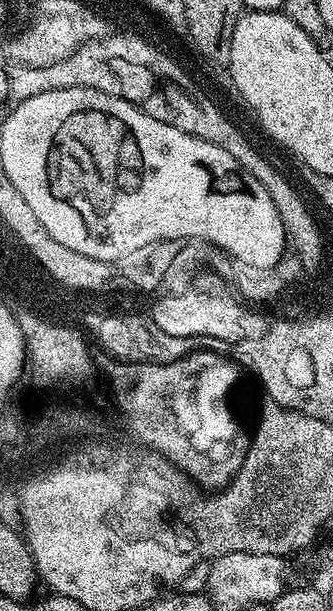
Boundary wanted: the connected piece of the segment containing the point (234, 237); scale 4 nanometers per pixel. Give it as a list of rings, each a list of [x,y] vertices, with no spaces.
[[[158,121],[158,131],[142,131],[140,171],[134,171],[134,189],[126,193],[124,203],[118,201],[118,211],[110,213],[110,227],[126,235],[126,243],[130,243],[134,255],[126,255],[126,259],[130,259],[130,263],[142,261],[142,267],[148,257],[136,257],[141,251],[157,248],[166,241],[183,242],[190,238],[206,239],[236,261],[260,267],[279,266],[284,259],[282,254],[288,251],[286,227],[268,189],[256,177],[247,174],[223,144],[212,144],[170,128],[162,121]]]

